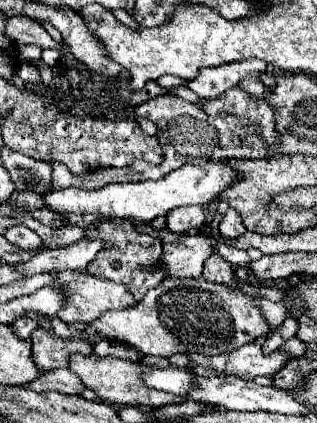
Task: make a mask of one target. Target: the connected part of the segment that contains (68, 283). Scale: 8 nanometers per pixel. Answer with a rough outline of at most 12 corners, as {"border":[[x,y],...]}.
{"border":[[60,271],[65,324],[91,324],[107,310],[137,306],[123,284]]}

